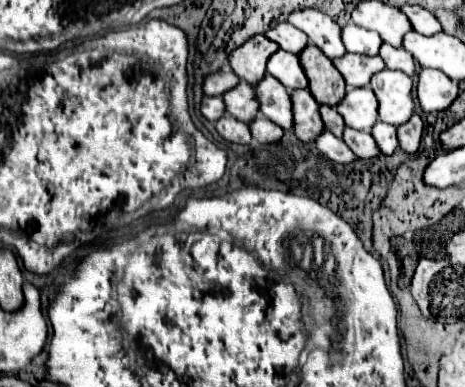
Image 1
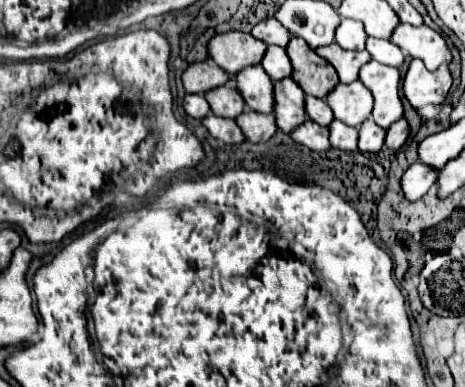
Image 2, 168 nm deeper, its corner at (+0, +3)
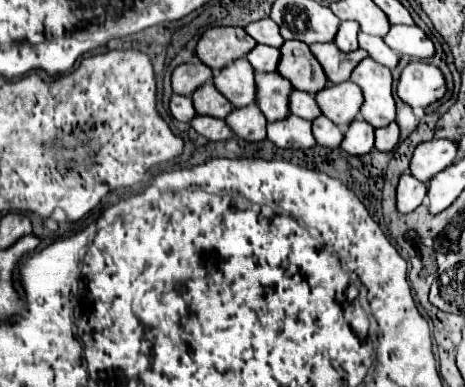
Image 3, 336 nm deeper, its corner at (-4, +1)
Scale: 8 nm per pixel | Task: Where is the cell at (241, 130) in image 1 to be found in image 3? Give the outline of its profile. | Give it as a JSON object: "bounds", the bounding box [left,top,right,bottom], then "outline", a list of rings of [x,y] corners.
{"bounds":[190,114,232,140],"outline":[[[196,114],[192,120],[190,120],[190,126],[204,138],[208,140],[228,140],[232,138],[232,130],[228,128],[228,124],[220,118],[212,118],[212,116],[200,116]]]}

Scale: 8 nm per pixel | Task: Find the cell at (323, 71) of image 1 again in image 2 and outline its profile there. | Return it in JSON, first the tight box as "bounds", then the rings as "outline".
{"bounds":[286,38,338,98],"outline":[[[292,38],[286,46],[286,52],[294,64],[294,80],[300,84],[300,88],[314,96],[314,98],[326,98],[328,92],[334,90],[338,84],[338,74],[332,64],[322,60],[302,38]]]}

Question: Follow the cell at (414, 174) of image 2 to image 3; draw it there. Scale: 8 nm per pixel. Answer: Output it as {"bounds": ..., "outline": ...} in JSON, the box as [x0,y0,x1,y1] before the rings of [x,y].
{"bounds":[396,174,426,214],"outline":[[[402,174],[398,188],[396,188],[396,208],[402,214],[416,210],[426,196],[426,184],[418,182],[412,174]]]}

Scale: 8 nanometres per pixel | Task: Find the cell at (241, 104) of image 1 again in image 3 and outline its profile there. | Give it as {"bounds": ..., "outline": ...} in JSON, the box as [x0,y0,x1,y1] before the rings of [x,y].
{"bounds":[192,82,232,118],"outline":[[[212,82],[198,86],[192,92],[192,102],[194,102],[194,110],[198,114],[208,114],[214,118],[226,118],[232,110],[230,102],[224,100],[224,96],[214,88]]]}

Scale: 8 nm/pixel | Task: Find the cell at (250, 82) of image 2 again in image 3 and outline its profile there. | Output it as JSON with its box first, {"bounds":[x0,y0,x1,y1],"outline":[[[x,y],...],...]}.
{"bounds":[212,58,254,108],"outline":[[[238,58],[220,72],[214,72],[212,84],[234,108],[254,102],[254,68],[246,58]]]}

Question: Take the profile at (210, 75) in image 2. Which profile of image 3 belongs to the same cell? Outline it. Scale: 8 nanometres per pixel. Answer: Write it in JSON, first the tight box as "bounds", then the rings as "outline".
{"bounds":[172,58,212,96],"outline":[[[192,58],[190,62],[184,62],[172,70],[172,90],[174,94],[190,96],[192,90],[202,86],[212,78],[212,70],[204,66],[200,60]]]}

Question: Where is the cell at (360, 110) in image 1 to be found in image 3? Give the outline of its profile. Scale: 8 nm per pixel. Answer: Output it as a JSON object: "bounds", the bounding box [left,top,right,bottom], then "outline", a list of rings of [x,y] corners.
{"bounds":[314,82,362,130],"outline":[[[340,82],[334,86],[326,86],[314,94],[318,108],[326,118],[330,118],[342,130],[346,122],[352,122],[358,116],[358,106],[362,102],[362,90],[354,86],[354,82]]]}

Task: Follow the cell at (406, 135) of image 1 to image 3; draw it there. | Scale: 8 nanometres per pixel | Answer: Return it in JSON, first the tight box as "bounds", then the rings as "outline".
{"bounds":[374,122,400,152],"outline":[[[392,122],[392,124],[384,126],[384,128],[376,128],[374,130],[374,138],[376,138],[376,142],[374,142],[374,148],[376,150],[380,150],[380,152],[394,150],[394,146],[398,144],[398,138],[400,138],[398,124]]]}

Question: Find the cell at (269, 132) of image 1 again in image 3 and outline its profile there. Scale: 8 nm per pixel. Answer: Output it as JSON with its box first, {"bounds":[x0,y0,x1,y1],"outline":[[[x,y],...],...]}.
{"bounds":[226,104,266,142],"outline":[[[248,104],[242,108],[234,108],[228,116],[230,118],[226,118],[226,124],[236,136],[250,142],[260,142],[266,138],[266,118],[262,118],[258,106]]]}

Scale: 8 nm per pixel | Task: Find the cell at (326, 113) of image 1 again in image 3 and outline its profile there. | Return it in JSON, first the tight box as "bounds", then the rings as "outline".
{"bounds":[288,90,322,120],"outline":[[[300,90],[290,92],[288,108],[290,108],[290,114],[300,116],[304,120],[314,120],[314,118],[318,118],[322,114],[318,110],[318,104],[314,102],[314,96],[308,94],[308,92],[300,92]]]}

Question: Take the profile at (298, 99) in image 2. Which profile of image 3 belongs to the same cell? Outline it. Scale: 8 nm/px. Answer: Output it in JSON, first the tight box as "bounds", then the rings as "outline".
{"bounds":[256,72,290,122],"outline":[[[256,72],[256,106],[262,110],[268,122],[284,118],[288,114],[288,96],[290,96],[290,82],[282,78],[278,72],[260,74]]]}

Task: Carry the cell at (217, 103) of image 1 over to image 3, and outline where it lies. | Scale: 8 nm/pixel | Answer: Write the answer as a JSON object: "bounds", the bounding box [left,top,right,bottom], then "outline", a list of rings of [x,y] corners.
{"bounds":[170,94,194,122],"outline":[[[172,94],[170,98],[170,114],[180,120],[180,122],[190,122],[190,118],[194,116],[194,106],[190,102],[188,96],[178,96],[178,94]]]}

